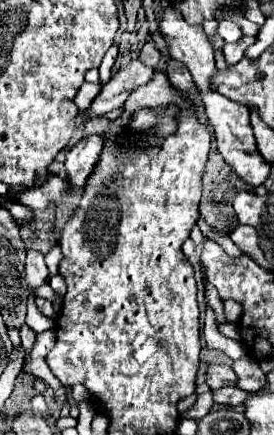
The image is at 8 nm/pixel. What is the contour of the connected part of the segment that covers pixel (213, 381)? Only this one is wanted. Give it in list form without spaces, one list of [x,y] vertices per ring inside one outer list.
[[[209,365],[207,385],[211,389],[219,389],[223,385],[235,385],[235,371],[229,365]]]

